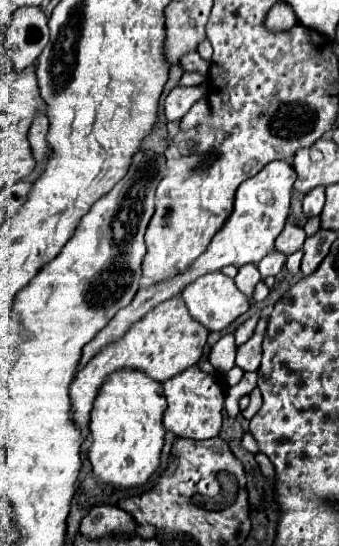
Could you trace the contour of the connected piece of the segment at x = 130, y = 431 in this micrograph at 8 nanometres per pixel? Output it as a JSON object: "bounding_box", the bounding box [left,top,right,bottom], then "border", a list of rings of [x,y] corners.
{"bounding_box":[88,368,166,488],"border":[[[134,368],[116,370],[106,378],[94,400],[88,426],[90,428],[88,460],[92,464],[96,480],[108,482],[118,488],[130,488],[130,486],[142,486],[152,476],[152,472],[160,464],[160,452],[164,444],[164,426],[162,426],[164,410],[166,410],[166,396],[162,394],[162,384],[150,380],[150,376],[146,376],[142,370]]]}

